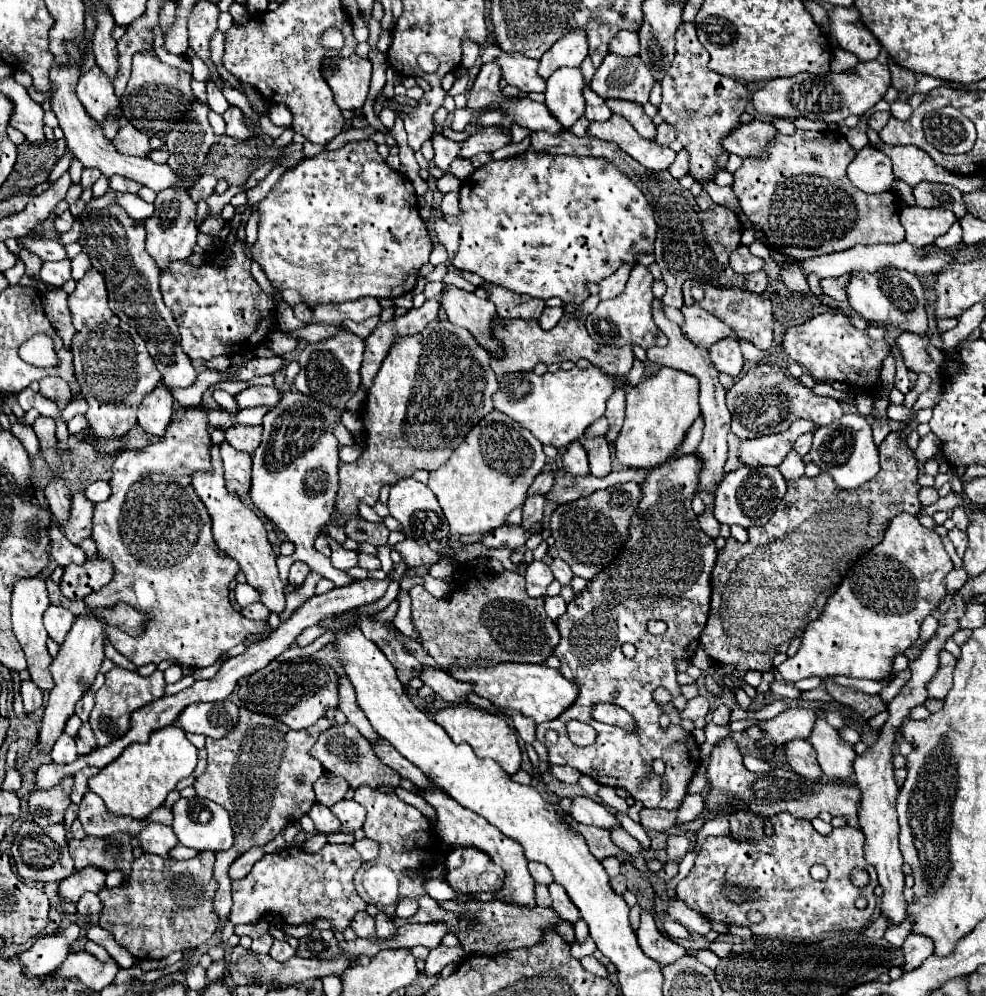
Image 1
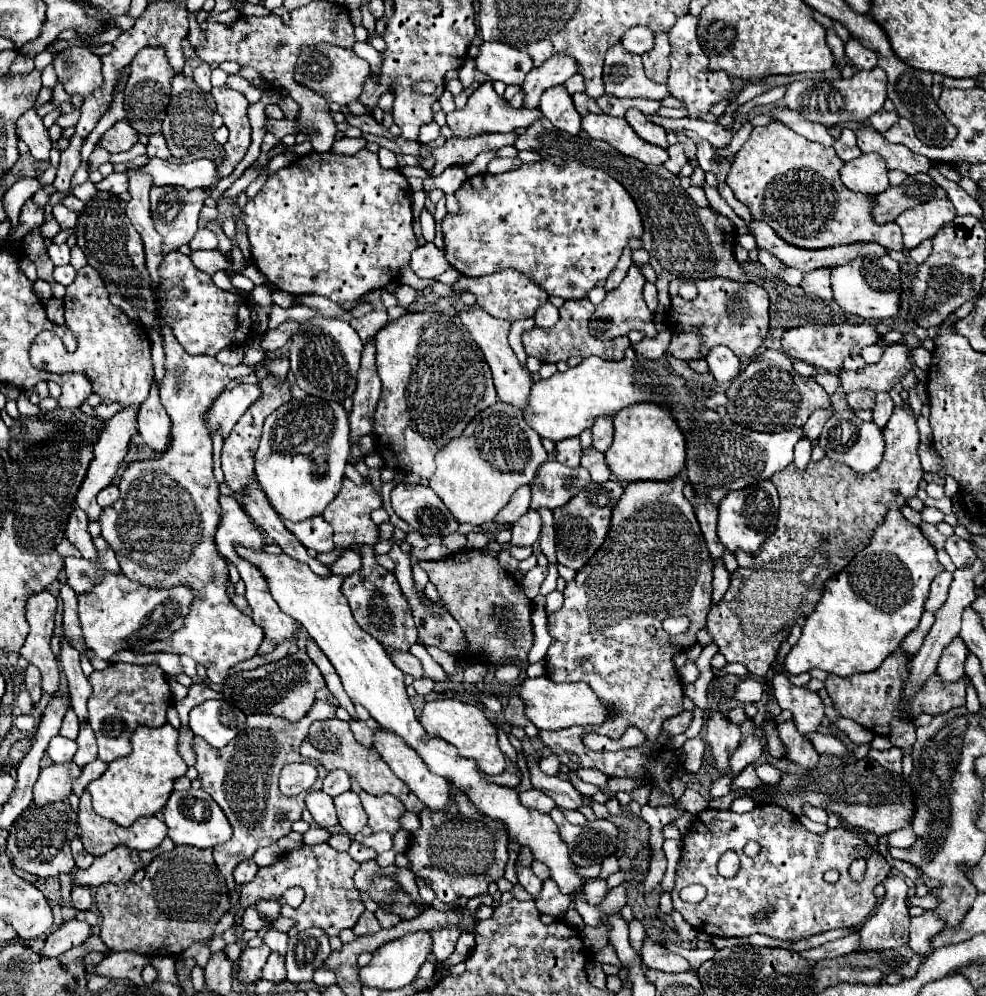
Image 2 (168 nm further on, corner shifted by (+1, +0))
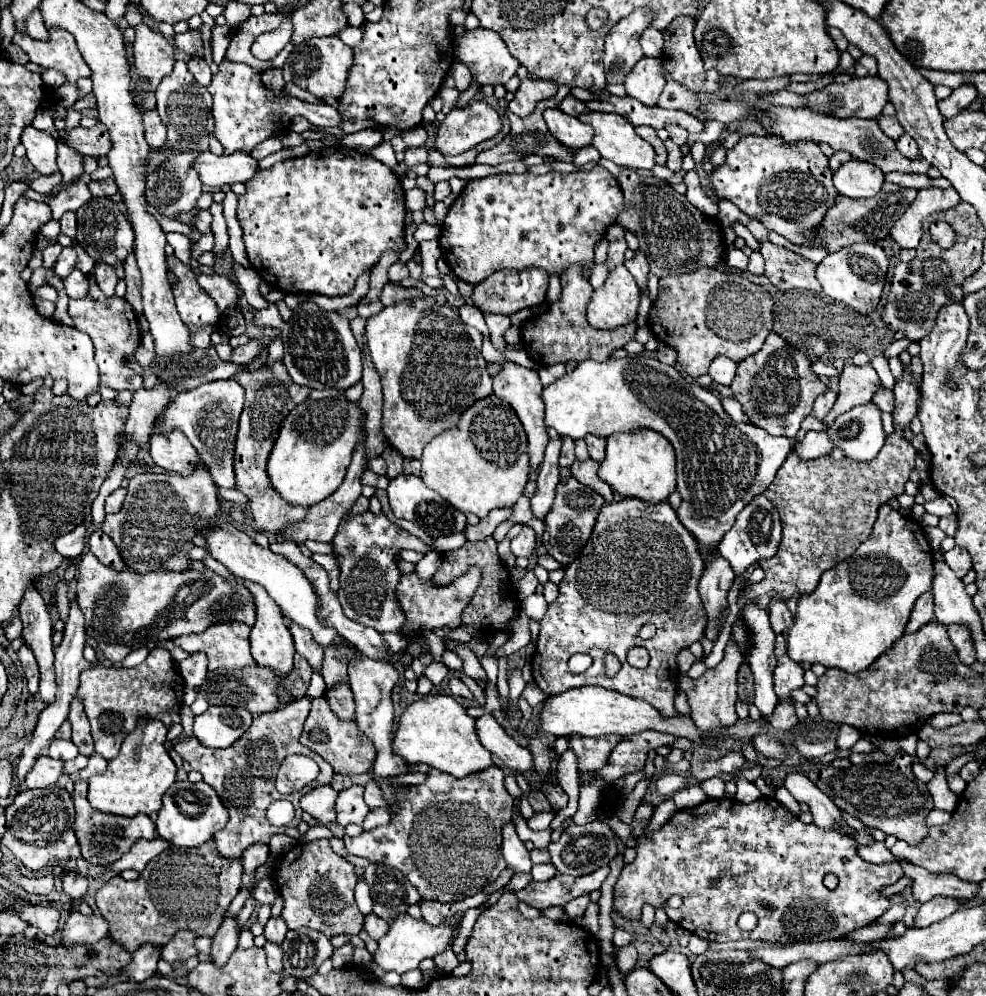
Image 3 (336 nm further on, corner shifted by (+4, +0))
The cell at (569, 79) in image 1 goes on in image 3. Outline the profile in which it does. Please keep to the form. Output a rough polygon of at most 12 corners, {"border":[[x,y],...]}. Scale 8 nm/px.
{"border":[[546,108],[548,130],[570,150],[592,142],[592,128]]}

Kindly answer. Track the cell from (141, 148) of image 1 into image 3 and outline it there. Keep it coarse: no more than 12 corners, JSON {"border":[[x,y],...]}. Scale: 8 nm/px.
{"border":[[102,122],[58,132],[84,156],[106,156],[112,148]]}

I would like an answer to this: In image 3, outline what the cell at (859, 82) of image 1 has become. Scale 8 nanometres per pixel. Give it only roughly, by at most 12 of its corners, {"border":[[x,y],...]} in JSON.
{"border":[[854,76],[804,94],[828,116],[878,118],[888,102],[880,76]]}

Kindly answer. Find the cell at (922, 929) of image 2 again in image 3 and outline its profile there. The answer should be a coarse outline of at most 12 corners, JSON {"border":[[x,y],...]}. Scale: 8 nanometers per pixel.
{"border":[[936,896],[918,908],[916,928],[930,926],[958,910],[954,898]]}

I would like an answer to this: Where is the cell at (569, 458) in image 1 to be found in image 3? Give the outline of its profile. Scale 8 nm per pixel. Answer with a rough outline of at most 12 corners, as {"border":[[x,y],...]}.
{"border":[[562,438],[560,466],[572,466],[574,440]]}

